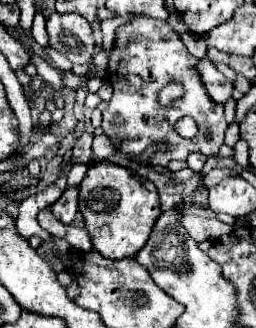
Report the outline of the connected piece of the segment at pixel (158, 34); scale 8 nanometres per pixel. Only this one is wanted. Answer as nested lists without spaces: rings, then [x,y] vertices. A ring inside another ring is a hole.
[[[137,17],[127,25],[121,25],[115,33],[113,51],[109,53],[109,83],[113,87],[113,97],[103,111],[101,129],[103,135],[111,139],[113,147],[125,155],[141,155],[155,141],[167,141],[169,151],[159,151],[148,161],[148,166],[168,167],[174,160],[186,161],[187,155],[193,151],[207,153],[207,157],[217,155],[223,145],[223,135],[227,129],[227,121],[223,117],[223,105],[217,107],[209,103],[209,95],[205,95],[205,87],[197,79],[193,71],[193,63],[197,59],[185,49],[179,35],[167,25],[167,21]],[[179,81],[185,87],[183,101],[189,103],[173,103],[169,107],[159,105],[159,91],[171,83]],[[181,117],[193,117],[199,121],[199,133],[195,139],[183,139],[175,131],[175,123]]]

